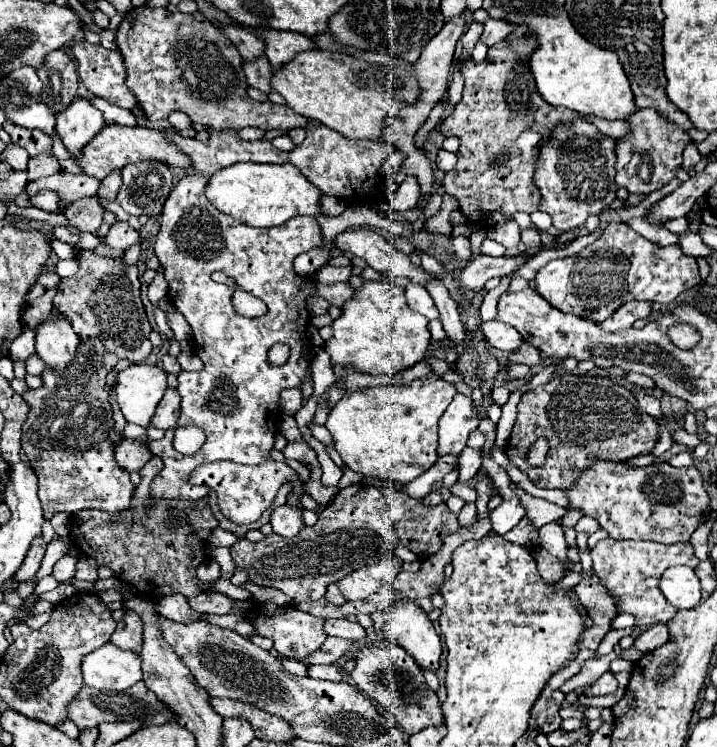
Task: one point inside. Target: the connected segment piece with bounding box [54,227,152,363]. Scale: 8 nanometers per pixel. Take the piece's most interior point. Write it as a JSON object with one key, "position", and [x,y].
{"position":[102,300]}

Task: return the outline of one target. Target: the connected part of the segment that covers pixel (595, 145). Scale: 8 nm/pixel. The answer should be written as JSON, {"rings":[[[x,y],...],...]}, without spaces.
{"rings":[[[584,117],[554,129],[552,139],[540,149],[534,183],[542,195],[540,211],[552,215],[558,231],[578,227],[590,215],[600,215],[610,207],[618,189],[614,187],[614,159],[614,139],[602,135]]]}

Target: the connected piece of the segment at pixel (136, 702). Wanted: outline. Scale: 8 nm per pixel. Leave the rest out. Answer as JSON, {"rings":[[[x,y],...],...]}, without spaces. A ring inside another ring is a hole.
{"rings":[[[138,681],[134,687],[112,693],[112,691],[98,691],[92,687],[82,687],[76,699],[68,705],[68,719],[82,731],[86,727],[98,727],[100,723],[114,723],[114,721],[140,721],[146,725],[164,725],[176,721],[174,711],[170,711],[150,689],[146,689],[144,681]]]}

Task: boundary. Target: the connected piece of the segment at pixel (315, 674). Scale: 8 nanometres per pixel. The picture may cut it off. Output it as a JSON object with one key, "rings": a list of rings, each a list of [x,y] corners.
{"rings":[[[335,663],[328,665],[311,665],[310,668],[308,668],[308,676],[314,679],[335,682],[342,680],[341,668]]]}

